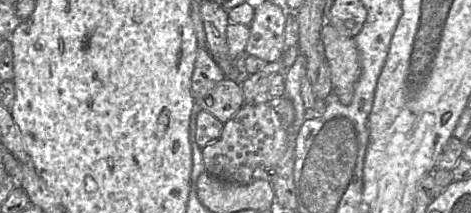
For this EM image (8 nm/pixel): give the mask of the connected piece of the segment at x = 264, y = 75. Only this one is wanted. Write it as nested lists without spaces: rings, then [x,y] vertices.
[[[282,60],[267,62],[263,69],[258,70],[257,73],[248,75],[241,83],[240,87],[242,89],[245,104],[262,104],[269,102],[269,87],[273,76],[277,73],[284,73],[285,82],[285,69],[282,64]]]

